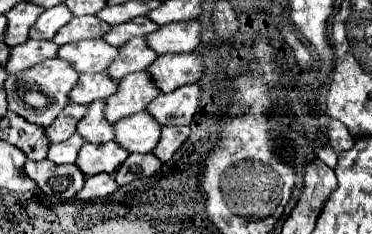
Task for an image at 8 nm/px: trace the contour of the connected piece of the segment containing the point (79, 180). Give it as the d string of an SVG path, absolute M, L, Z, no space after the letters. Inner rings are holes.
M48 159L42 161L26 161L26 175L30 175L30 179L34 179L38 183L38 187L42 189L42 193L46 197L54 197L60 195L62 199L72 199L84 185L86 175L76 167L76 165L56 165Z

